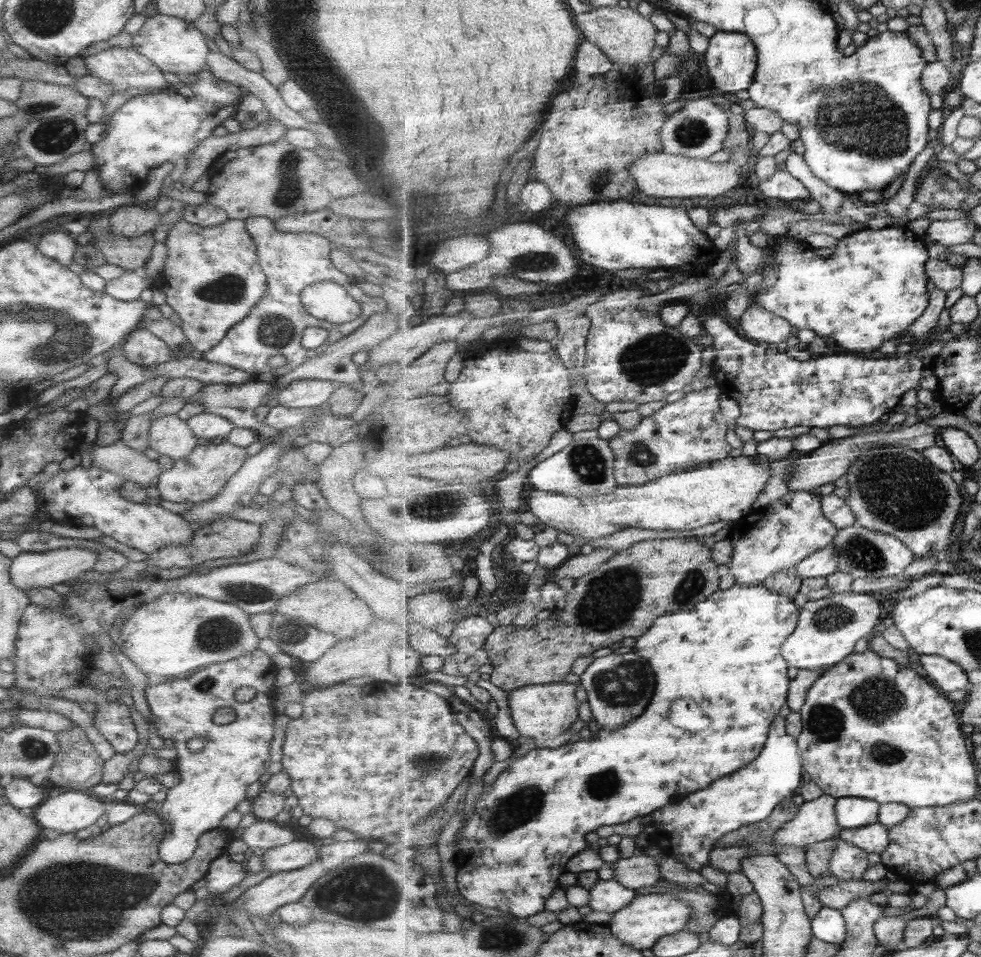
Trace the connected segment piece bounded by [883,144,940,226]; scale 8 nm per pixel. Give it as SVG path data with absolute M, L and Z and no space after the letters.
M928 147L915 158L915 162L911 164L911 168L907 170L904 180L901 183L897 192L883 203L886 212L899 220L900 224L906 224L909 220L909 206L913 204L918 189L918 180L921 179L921 174L924 173L927 165L932 163L937 147Z

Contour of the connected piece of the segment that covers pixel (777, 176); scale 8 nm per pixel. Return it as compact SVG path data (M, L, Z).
M787 169L778 170L769 176L767 180L760 180L758 183L759 191L769 198L777 198L782 201L810 199L810 190L795 178Z

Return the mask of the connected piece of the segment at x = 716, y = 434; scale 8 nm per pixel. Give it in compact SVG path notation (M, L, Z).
M715 384L700 391L691 391L682 399L667 403L644 420L637 429L619 432L610 440L616 454L615 472L623 486L643 486L658 478L681 471L690 471L731 456L727 442L728 420L721 413L721 386Z

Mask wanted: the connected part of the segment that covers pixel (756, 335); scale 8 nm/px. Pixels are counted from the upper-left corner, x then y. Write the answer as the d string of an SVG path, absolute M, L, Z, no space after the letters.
M751 301L736 325L746 339L755 343L777 345L793 336L793 326L785 318L771 314Z

